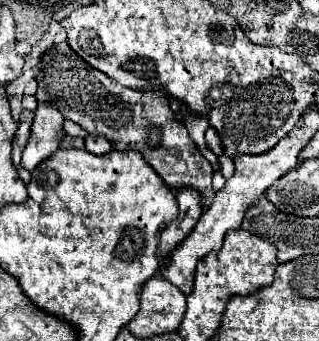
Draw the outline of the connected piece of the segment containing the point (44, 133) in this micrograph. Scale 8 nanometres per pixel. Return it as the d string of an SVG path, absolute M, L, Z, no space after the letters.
M38 106L32 122L32 136L22 152L22 168L32 172L40 162L50 158L64 138L62 114L54 106Z

